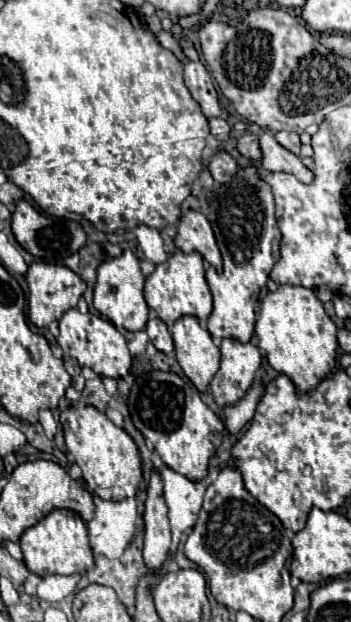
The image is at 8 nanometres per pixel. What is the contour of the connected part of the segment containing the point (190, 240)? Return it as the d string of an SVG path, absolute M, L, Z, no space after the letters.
M186 211L178 221L178 237L174 239L176 247L184 253L198 251L218 273L222 273L222 255L216 245L212 227L200 211Z

